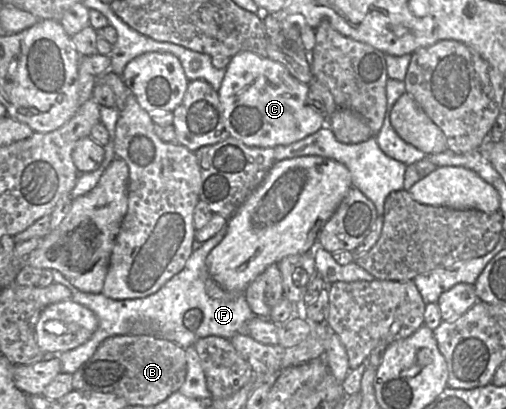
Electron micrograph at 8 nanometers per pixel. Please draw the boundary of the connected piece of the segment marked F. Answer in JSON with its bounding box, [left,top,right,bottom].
[52,220,255,374]

